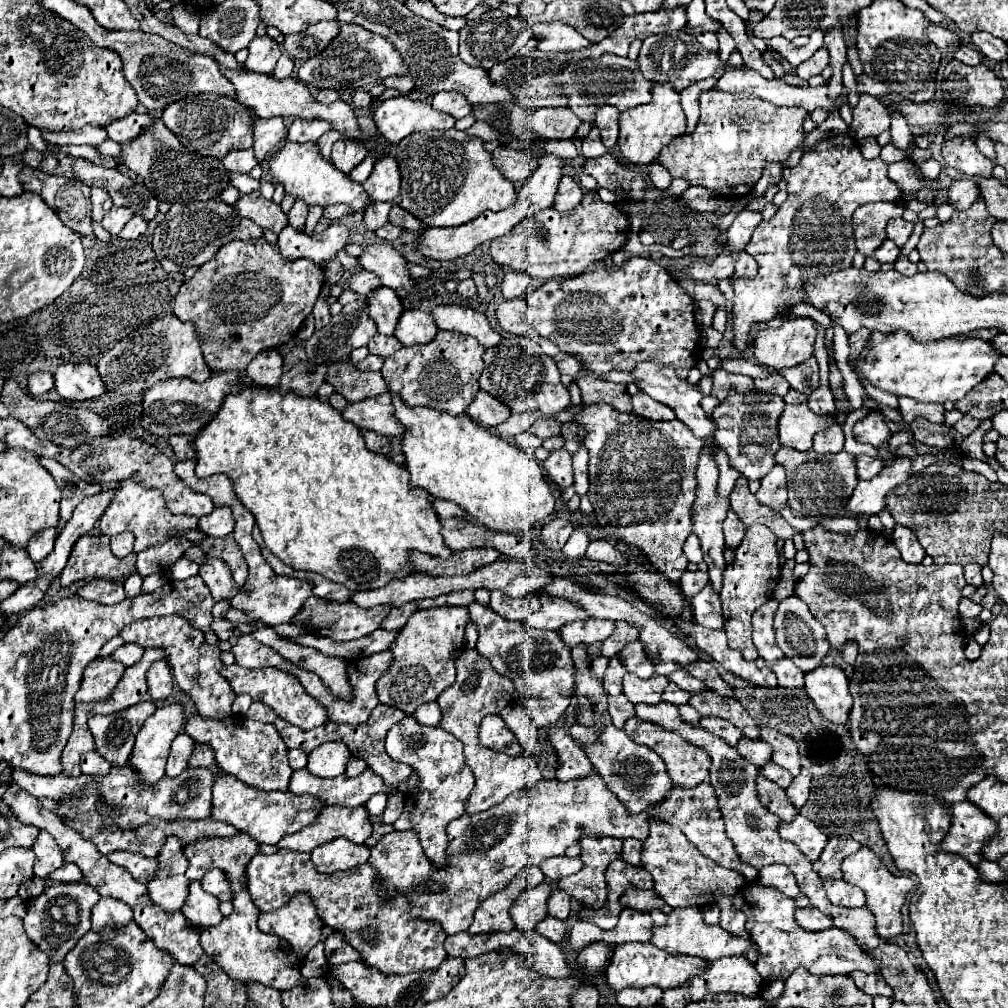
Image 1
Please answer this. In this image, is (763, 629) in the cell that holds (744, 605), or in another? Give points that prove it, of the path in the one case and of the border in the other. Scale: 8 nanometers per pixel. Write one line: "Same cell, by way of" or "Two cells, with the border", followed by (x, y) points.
Two cells, with the border (760, 657), (753, 644), (752, 617), (760, 605), (765, 604), (767, 600), (773, 597)

